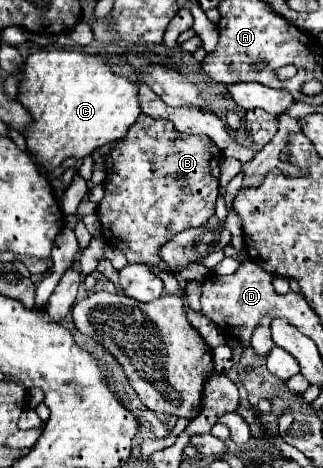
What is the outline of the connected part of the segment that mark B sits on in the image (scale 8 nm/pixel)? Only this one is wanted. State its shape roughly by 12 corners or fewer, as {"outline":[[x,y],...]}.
{"outline":[[141,114],[105,158],[101,236],[159,264],[215,216],[221,150]]}

